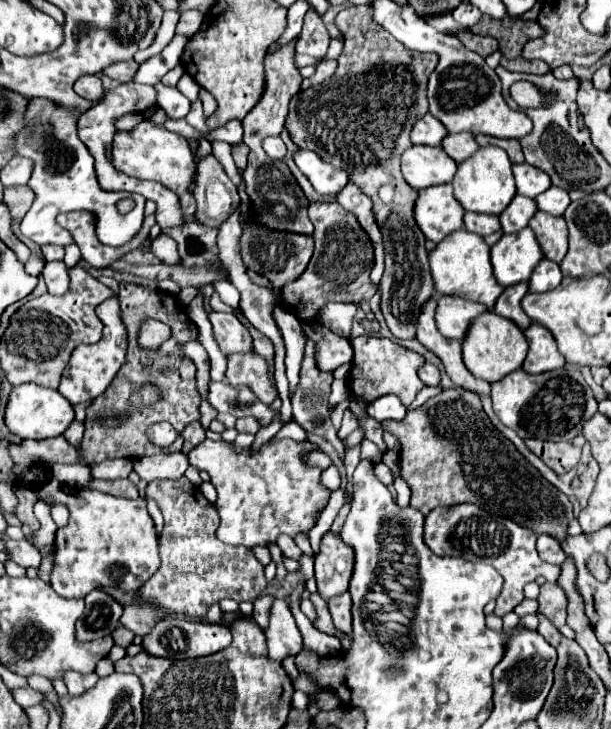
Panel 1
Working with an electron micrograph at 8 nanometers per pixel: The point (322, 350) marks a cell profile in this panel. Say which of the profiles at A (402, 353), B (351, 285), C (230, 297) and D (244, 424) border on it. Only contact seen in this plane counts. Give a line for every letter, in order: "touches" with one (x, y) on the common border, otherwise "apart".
A: touches (353, 351)
B: touches (308, 321)
C: apart
D: apart

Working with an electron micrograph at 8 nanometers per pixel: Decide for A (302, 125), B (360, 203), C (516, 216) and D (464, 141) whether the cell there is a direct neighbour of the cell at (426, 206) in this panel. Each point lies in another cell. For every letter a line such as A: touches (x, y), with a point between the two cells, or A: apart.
A: touches (415, 219)
B: apart
C: apart
D: apart

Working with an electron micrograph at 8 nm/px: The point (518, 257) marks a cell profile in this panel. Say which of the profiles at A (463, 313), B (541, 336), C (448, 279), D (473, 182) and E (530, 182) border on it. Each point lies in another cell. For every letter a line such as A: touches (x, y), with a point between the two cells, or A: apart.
A: apart
B: apart
C: touches (492, 270)
D: apart
E: apart

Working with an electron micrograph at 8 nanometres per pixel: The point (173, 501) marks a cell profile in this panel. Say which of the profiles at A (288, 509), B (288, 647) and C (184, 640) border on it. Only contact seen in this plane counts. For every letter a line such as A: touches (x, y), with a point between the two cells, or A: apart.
A: touches (219, 539)
B: touches (270, 614)
C: touches (153, 626)

